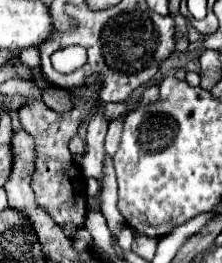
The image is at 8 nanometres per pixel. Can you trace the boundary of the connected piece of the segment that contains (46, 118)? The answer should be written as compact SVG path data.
M32 101L24 105L18 111L22 129L32 135L34 139L34 173L32 173L32 189L36 195L38 207L42 207L46 213L52 215L54 223L64 229L68 237L72 237L86 221L86 179L80 169L80 165L74 161L74 157L68 151L68 141L76 135L78 125L84 121L90 111L98 109L98 101L76 101L74 109L66 113L56 113L48 109L42 101Z

